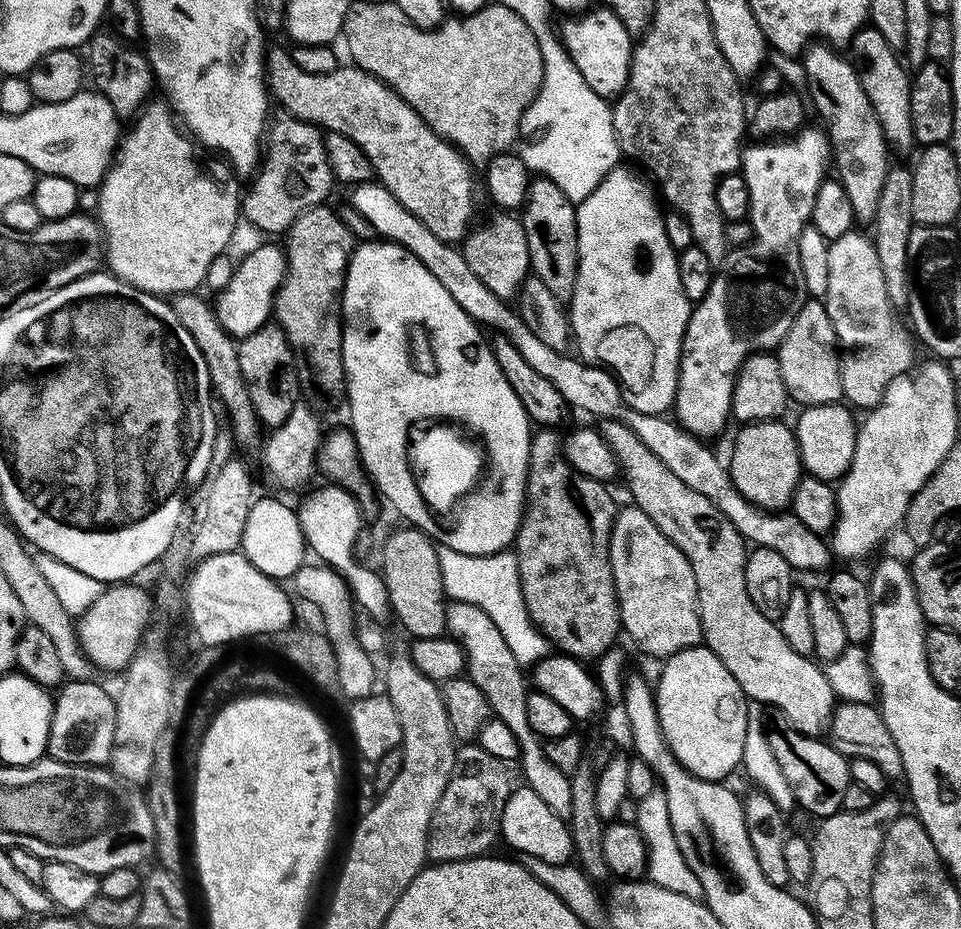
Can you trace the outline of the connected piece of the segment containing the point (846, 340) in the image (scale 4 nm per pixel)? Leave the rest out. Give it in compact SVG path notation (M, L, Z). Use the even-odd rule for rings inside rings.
M859 230L842 234L842 238L829 243L828 257L830 279L826 282L826 295L822 302L830 314L830 322L834 322L836 342L842 349L842 396L849 405L857 404L863 410L871 410L880 403L893 378L903 376L913 367L917 345L909 329L905 325L904 329L896 321L898 312L887 297L878 250L871 235L863 236Z

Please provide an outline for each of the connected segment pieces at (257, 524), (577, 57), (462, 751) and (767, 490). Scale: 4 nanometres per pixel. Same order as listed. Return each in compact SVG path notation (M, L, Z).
M257 497L247 514L240 550L260 573L277 582L284 581L284 578L293 579L306 560L306 545L297 511L276 498Z
M598 8L565 19L568 21L565 22L560 36L564 39L564 48L568 51L573 66L580 71L579 79L588 84L594 94L615 98L628 87L634 36L632 40L631 34L628 33L629 25L616 17L611 8Z
M468 742L457 747L450 782L446 782L446 790L442 790L438 806L434 806L434 818L430 818L426 850L432 864L473 860L493 851L492 843L501 839L502 810L506 810L506 802L514 791L508 768L505 761L486 754L479 743Z
M779 419L755 420L753 424L744 424L736 432L736 441L732 444L732 461L727 461L726 467L732 478L733 486L738 494L742 495L750 503L756 504L767 512L779 513L787 509L792 502L792 495L798 486L802 475L802 461L800 458L800 443L796 441L796 433L788 428Z

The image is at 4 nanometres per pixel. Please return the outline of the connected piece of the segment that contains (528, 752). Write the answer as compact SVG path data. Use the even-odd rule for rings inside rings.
M449 603L446 607L446 622L447 635L457 640L464 651L468 679L482 690L495 719L506 722L518 742L518 765L520 764L521 770L524 771L523 783L532 788L534 794L538 794L538 798L542 798L542 802L546 802L546 806L550 806L550 810L558 814L558 818L567 822L570 819L569 773L558 770L558 766L550 762L540 737L534 734L534 730L530 730L530 721L526 719L526 698L530 684L526 679L525 669L518 662L518 658L514 658L510 646L506 646L502 630L498 630L498 626L490 622L490 614L473 604Z

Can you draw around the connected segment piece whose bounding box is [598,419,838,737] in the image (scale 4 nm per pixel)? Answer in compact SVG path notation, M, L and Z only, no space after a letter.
M605 419L599 425L598 431L616 456L617 465L622 471L622 480L624 476L625 482L628 483L628 492L632 495L631 503L641 508L646 518L650 518L650 522L654 522L654 526L658 526L658 530L662 530L662 534L666 534L666 538L670 538L670 542L674 542L674 546L678 546L678 550L686 554L686 562L690 562L690 570L694 570L698 614L704 631L703 647L710 649L720 659L722 666L726 666L730 674L734 674L734 682L742 686L749 701L756 703L757 700L760 706L782 710L782 714L786 714L786 718L790 718L792 725L802 730L802 734L823 737L829 727L832 709L836 707L838 699L831 690L823 667L812 656L798 654L798 650L794 650L790 642L782 638L779 623L766 618L766 614L762 614L762 610L754 606L746 590L746 566L744 565L746 541L731 524L730 518L726 518L726 515L722 514L722 511L718 510L705 495L698 494L697 491L686 486L685 482L682 482L662 462L662 459L658 458L642 442L642 439L638 438L630 427L620 420Z

